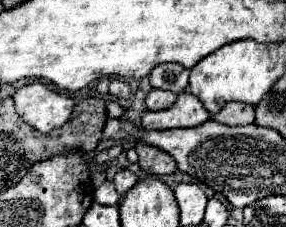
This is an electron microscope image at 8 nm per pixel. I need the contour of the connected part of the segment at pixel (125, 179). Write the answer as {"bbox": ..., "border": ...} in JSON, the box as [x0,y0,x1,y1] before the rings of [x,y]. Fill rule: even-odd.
{"bbox":[113,170,137,196],"border":[[[119,170],[119,172],[115,174],[115,178],[113,178],[113,184],[115,184],[115,188],[117,188],[117,192],[119,192],[121,196],[123,196],[129,188],[133,188],[135,182],[137,182],[137,176],[135,176],[131,170]]]}

